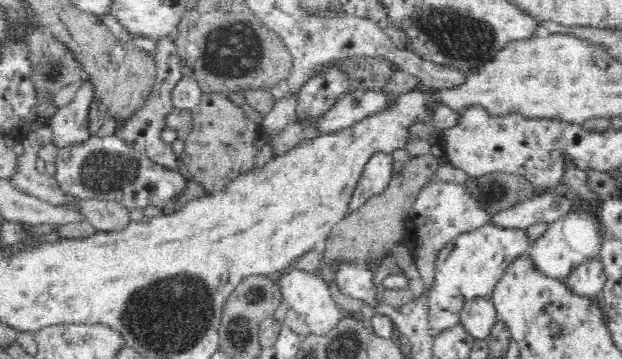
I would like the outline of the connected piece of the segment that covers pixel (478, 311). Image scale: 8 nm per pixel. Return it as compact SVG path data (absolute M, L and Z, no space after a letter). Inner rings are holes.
M480 296L463 303L459 323L476 340L484 340L497 320L497 311L490 298Z

